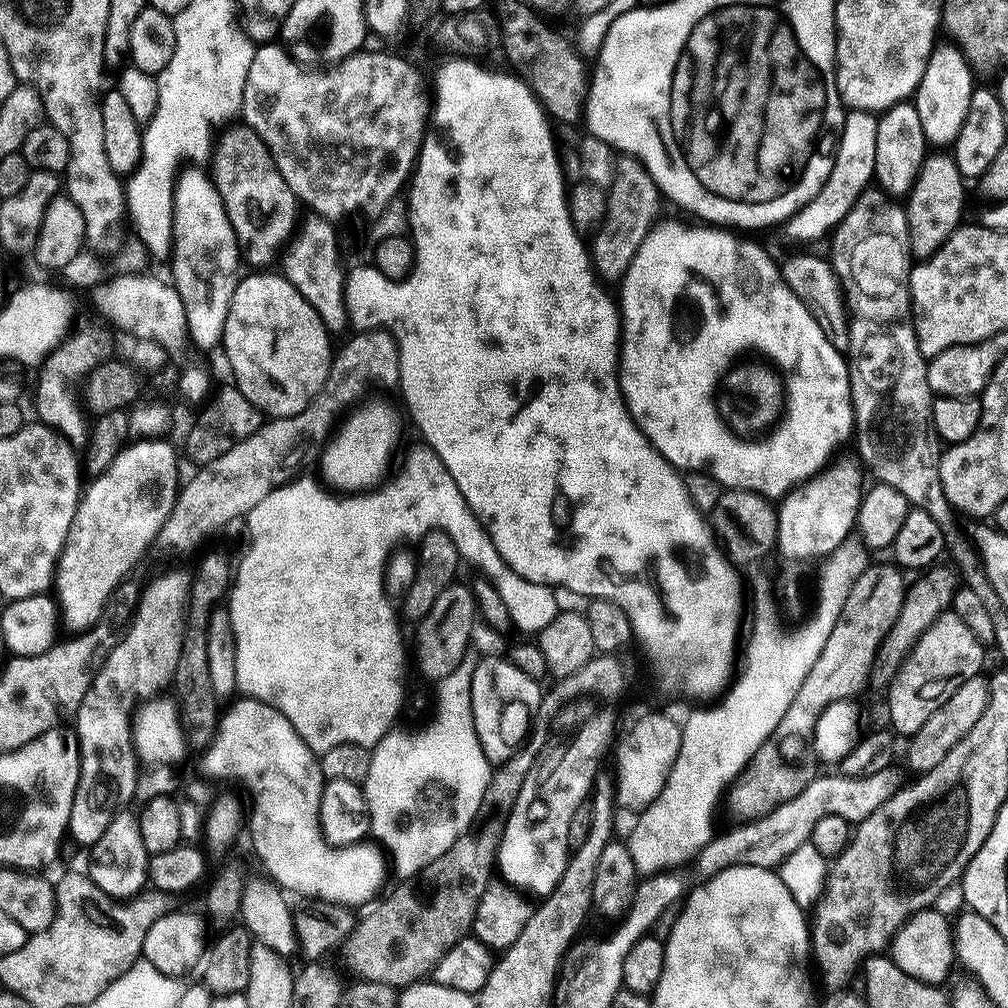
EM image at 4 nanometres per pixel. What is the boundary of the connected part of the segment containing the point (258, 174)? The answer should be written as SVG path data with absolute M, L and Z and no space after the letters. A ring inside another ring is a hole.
M229 127L224 137L215 143L210 158L210 175L226 206L230 226L234 226L236 240L240 244L243 259L253 264L253 269L264 270L281 255L280 247L287 245L297 231L296 219L302 213L302 205L286 186L286 178L278 170L270 150L253 128Z

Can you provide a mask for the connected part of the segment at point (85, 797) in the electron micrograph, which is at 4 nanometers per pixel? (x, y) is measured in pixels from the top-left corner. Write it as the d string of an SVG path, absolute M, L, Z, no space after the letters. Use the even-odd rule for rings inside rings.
M186 571L170 572L158 580L152 581L148 589L134 604L132 619L124 633L110 650L110 654L96 671L92 679L92 688L86 690L86 698L78 706L74 717L74 731L80 743L80 777L74 790L74 802L70 806L67 835L73 836L80 844L94 845L106 832L115 816L127 809L136 796L136 777L138 775L138 757L136 743L132 740L134 713L138 705L159 697L165 687L171 685L174 670L178 666L178 654L182 654L184 637L184 618L188 607L188 591L192 577Z

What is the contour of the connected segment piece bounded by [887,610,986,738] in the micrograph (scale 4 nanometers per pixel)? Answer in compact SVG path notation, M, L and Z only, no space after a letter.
M953 610L941 614L918 638L918 642L912 647L902 666L895 669L893 676L896 677L888 688L887 723L893 733L900 735L901 732L904 738L910 738L915 732L922 730L922 726L926 726L926 718L930 718L930 714L934 714L934 710L938 710L938 706L942 706L942 702L946 702L946 698L950 698L950 694L954 694L954 690L962 686L962 682L981 675L980 667L984 664L984 652L986 652L985 645L971 633L970 627L958 618L958 614Z

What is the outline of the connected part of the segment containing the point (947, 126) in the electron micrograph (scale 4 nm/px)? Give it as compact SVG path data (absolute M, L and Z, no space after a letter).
M951 42L943 44L932 49L926 62L926 70L914 93L918 122L922 122L922 134L926 134L929 145L932 146L955 145L962 130L962 122L966 122L966 110L970 110L970 98L974 87L973 69L964 53Z

